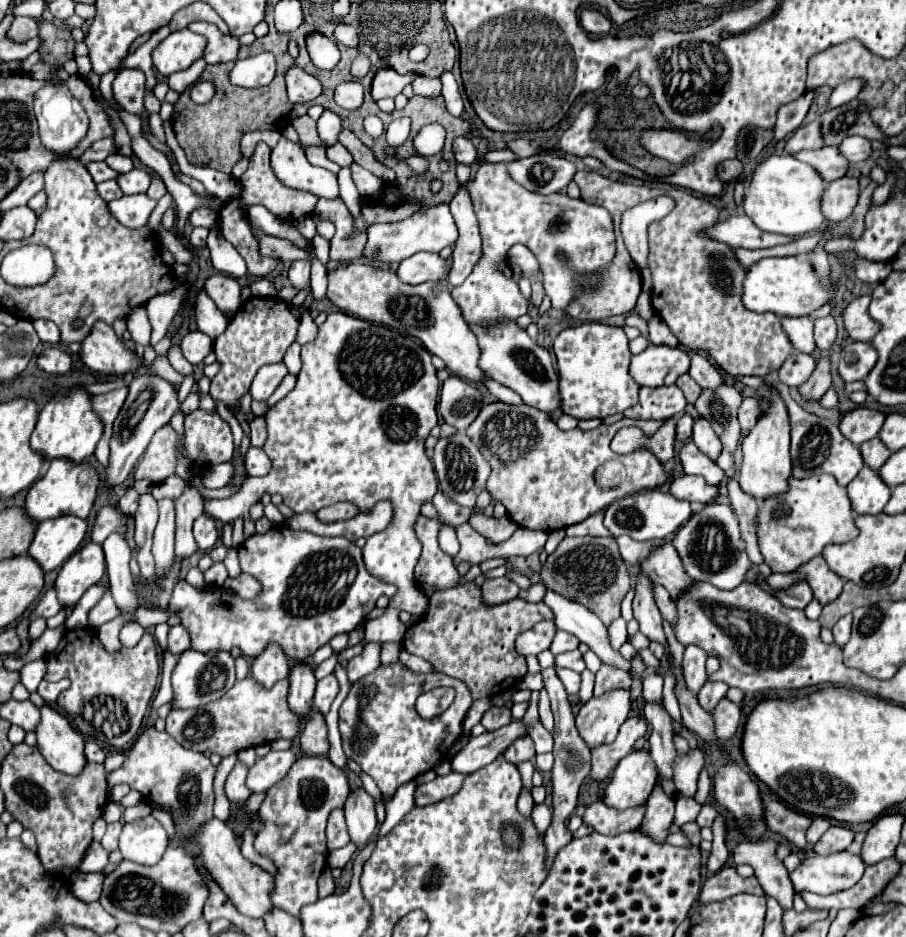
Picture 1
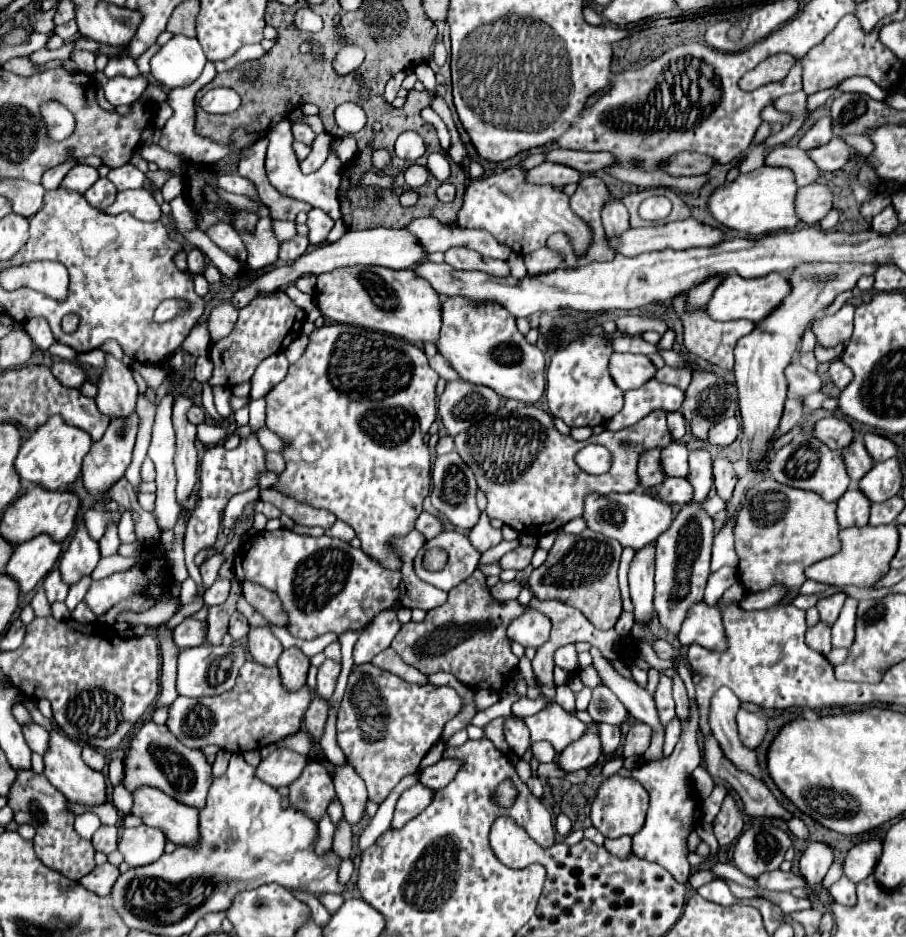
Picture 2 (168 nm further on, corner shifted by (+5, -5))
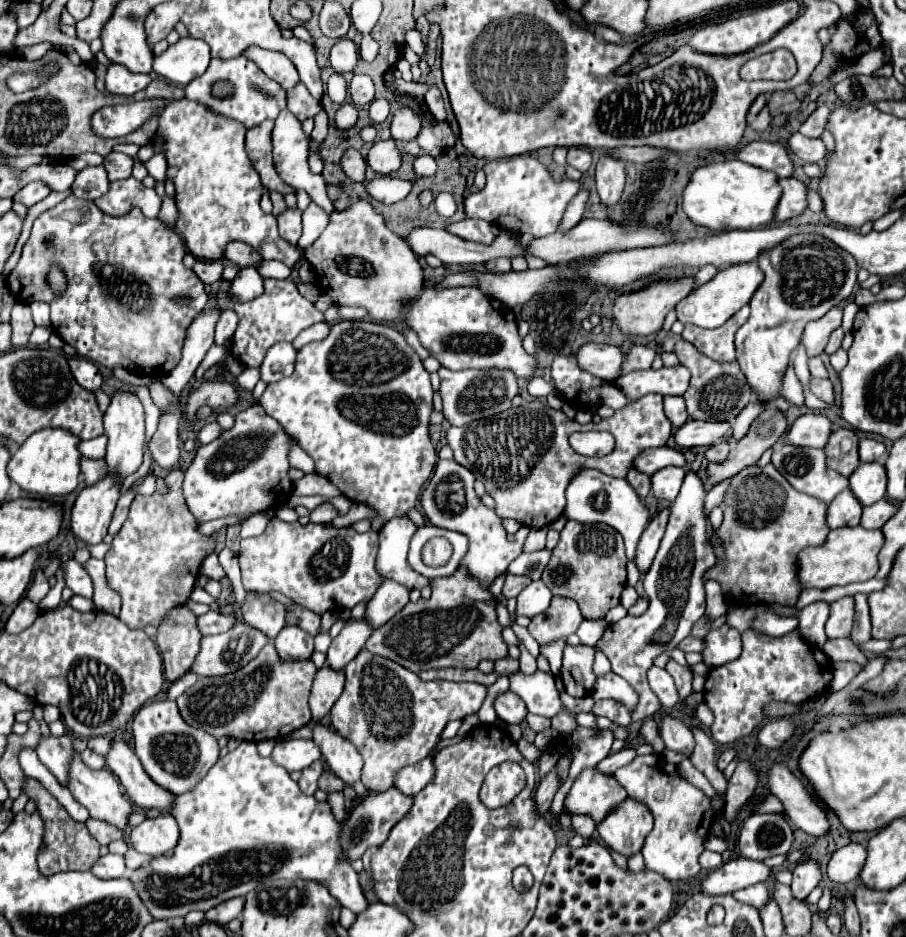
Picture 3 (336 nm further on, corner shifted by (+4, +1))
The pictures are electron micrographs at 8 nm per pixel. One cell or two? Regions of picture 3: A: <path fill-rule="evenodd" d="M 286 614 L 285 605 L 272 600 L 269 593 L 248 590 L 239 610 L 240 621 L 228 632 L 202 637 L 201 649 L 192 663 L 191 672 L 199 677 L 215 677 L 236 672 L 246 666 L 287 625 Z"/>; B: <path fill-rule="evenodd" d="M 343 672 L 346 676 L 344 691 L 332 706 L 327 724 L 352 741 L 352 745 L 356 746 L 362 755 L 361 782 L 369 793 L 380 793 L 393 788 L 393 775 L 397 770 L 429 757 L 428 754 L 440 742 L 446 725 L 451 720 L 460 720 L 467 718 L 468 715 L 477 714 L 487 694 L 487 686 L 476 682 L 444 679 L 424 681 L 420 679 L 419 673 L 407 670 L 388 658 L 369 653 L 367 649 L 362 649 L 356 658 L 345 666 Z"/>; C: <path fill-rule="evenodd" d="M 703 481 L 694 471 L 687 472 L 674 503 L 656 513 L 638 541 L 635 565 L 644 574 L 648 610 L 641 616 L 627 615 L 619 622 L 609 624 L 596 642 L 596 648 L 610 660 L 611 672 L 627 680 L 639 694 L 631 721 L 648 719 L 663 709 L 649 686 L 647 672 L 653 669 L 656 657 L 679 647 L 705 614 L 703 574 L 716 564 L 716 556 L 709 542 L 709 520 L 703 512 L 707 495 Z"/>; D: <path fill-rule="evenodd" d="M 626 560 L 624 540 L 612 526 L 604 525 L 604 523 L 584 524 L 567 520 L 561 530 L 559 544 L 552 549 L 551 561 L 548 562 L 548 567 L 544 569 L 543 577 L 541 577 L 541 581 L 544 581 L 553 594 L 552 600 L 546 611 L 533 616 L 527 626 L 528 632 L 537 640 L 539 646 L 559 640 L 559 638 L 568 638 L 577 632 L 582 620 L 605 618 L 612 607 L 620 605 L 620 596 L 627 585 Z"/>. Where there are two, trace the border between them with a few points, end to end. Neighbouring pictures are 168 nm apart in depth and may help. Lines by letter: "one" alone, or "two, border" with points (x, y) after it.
A: two, border (240, 620), (260, 629), (271, 640)
B: one
C: two, border (671, 505), (663, 536), (651, 563), (644, 573)
D: two, border (553, 596), (562, 595), (569, 597), (579, 608), (584, 618)

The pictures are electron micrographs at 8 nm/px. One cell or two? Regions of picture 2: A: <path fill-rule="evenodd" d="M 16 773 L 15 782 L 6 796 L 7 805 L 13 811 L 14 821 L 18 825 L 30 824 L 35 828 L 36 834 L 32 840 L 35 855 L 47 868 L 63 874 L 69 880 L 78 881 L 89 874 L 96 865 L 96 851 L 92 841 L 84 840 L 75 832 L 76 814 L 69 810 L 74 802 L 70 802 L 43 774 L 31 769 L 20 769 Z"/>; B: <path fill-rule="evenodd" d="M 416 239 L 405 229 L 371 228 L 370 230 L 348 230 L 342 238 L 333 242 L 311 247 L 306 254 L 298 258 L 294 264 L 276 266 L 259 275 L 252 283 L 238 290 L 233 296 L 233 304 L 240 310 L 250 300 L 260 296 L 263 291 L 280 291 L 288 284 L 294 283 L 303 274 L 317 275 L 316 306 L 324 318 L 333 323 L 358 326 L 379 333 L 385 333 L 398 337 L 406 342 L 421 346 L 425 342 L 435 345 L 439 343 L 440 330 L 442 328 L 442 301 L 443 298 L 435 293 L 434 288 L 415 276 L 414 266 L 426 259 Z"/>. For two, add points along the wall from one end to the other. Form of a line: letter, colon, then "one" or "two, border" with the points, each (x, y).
A: one
B: two, border (412, 270), (409, 267), (395, 269), (383, 265), (360, 264), (331, 269), (317, 275)

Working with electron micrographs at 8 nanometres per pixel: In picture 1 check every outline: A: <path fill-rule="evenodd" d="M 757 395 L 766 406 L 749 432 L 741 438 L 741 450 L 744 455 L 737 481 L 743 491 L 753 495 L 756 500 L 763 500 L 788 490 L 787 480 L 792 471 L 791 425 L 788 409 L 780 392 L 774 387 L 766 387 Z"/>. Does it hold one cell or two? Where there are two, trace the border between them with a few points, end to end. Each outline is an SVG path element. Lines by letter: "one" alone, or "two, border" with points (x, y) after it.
A: one

